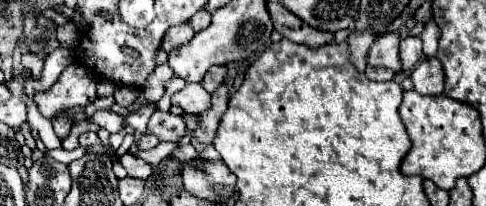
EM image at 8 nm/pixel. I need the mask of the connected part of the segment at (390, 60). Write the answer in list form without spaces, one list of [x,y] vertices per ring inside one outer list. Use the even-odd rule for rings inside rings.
[[[388,33],[374,43],[370,49],[370,65],[374,67],[388,67],[394,73],[402,71],[400,57],[398,57],[398,45],[400,45],[400,35],[398,33]]]

